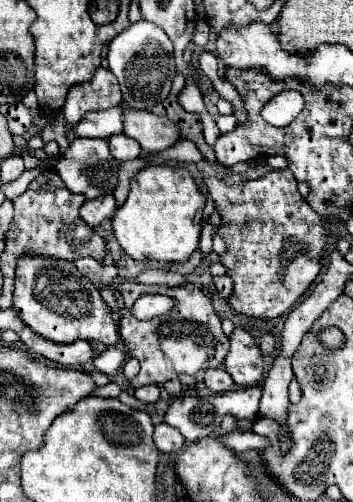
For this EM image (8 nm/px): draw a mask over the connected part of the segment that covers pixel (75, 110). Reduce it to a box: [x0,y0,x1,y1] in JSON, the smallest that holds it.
[64,68,122,134]

